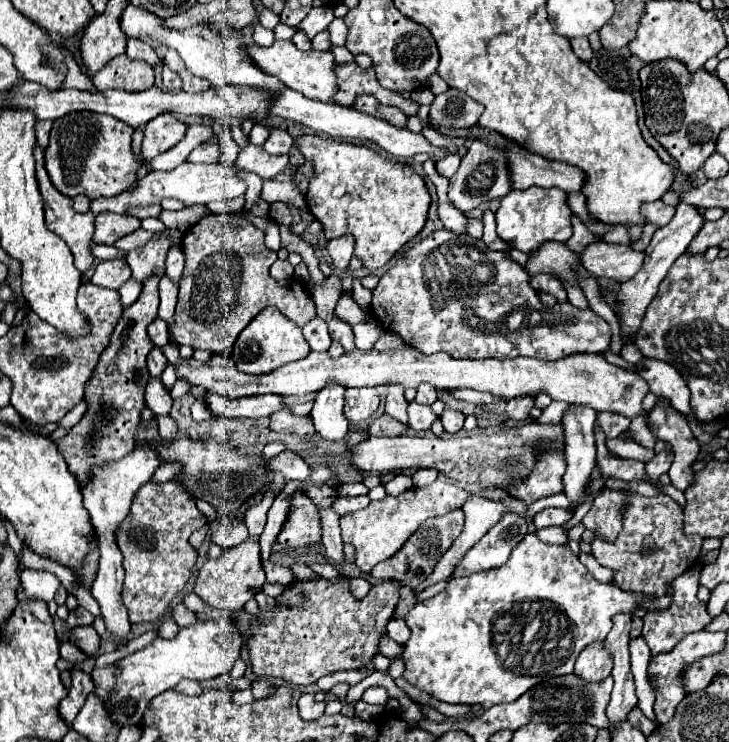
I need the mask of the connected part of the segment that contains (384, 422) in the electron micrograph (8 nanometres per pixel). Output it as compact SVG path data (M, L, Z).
M383 414L381 418L375 418L375 420L371 422L371 426L367 428L369 436L387 436L387 438L391 438L391 436L401 436L405 430L407 430L407 426L403 426L401 422L393 420L393 418L387 416L387 414Z

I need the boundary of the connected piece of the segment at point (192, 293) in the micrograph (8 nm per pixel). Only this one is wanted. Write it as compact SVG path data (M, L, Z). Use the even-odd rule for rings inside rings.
M209 214L185 232L181 250L185 254L185 268L179 280L175 322L169 326L169 340L179 346L187 344L193 350L231 354L239 332L267 306L279 308L297 326L305 326L315 316L315 304L301 280L277 282L269 276L269 266L277 260L277 254L265 248L263 232L243 218Z

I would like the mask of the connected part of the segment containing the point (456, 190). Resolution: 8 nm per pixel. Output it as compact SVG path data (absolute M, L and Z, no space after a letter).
M475 140L471 144L467 156L463 156L463 162L461 162L459 170L451 178L449 192L447 192L449 202L459 212L469 214L471 210L479 208L483 202L489 202L493 198L503 198L507 192L511 192L511 182L509 182L509 170L507 170L507 162L505 162L503 152L499 148L487 146L481 140Z

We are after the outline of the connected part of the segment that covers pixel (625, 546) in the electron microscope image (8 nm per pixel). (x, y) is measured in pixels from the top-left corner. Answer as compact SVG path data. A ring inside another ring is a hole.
M633 494L625 500L625 506L627 508L623 512L623 528L617 540L607 542L601 536L595 536L591 542L591 552L599 564L613 570L615 586L623 588L625 592L645 594L653 598L651 604L641 606L643 610L667 610L671 606L671 596L667 596L667 588L679 574L695 564L704 538L698 534L683 534L683 508L665 494L657 494L651 498Z

